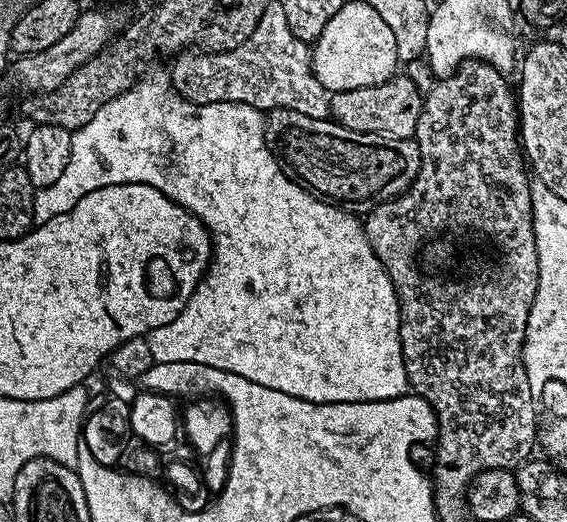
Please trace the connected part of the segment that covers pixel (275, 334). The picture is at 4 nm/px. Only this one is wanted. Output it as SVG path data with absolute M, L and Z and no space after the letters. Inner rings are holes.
M165 69L154 70L151 74L143 73L138 81L121 94L104 104L88 124L70 135L72 152L68 156L68 164L52 184L34 191L34 221L47 222L74 207L85 194L96 188L104 188L108 184L132 184L143 182L152 184L164 196L168 196L176 204L192 212L206 226L212 243L212 257L206 275L198 282L192 292L188 304L167 326L150 331L148 341L152 348L155 362L164 364L208 364L208 368L220 368L224 372L232 372L236 376L244 376L244 380L253 380L255 384L264 384L264 388L276 388L276 392L288 392L288 396L296 396L309 402L375 402L376 400L392 400L400 398L411 389L406 375L406 361L402 355L400 340L400 308L398 307L398 290L392 284L384 264L376 256L372 244L368 244L365 225L349 209L335 204L317 194L310 193L305 186L295 182L282 168L281 162L274 156L273 149L266 140L267 115L254 106L239 102L217 102L197 106L181 98L170 84L170 75Z

